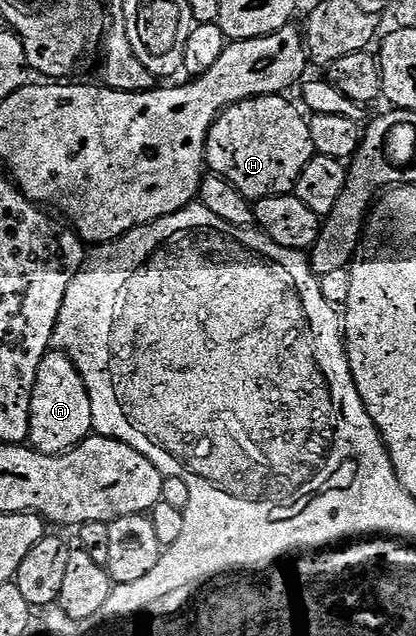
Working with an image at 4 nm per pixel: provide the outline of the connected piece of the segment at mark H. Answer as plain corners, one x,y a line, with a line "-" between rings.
274,95
239,101
222,109
209,128
206,166
216,176
230,181
246,199
292,194
303,167
315,156
308,120
301,118
302,110
296,104
285,99

